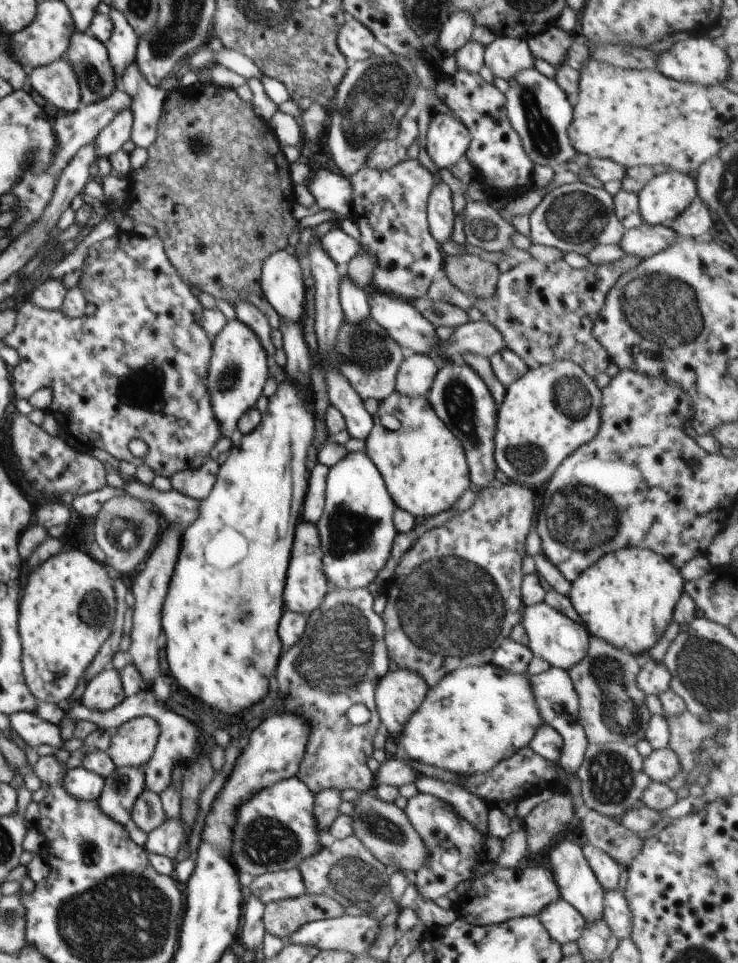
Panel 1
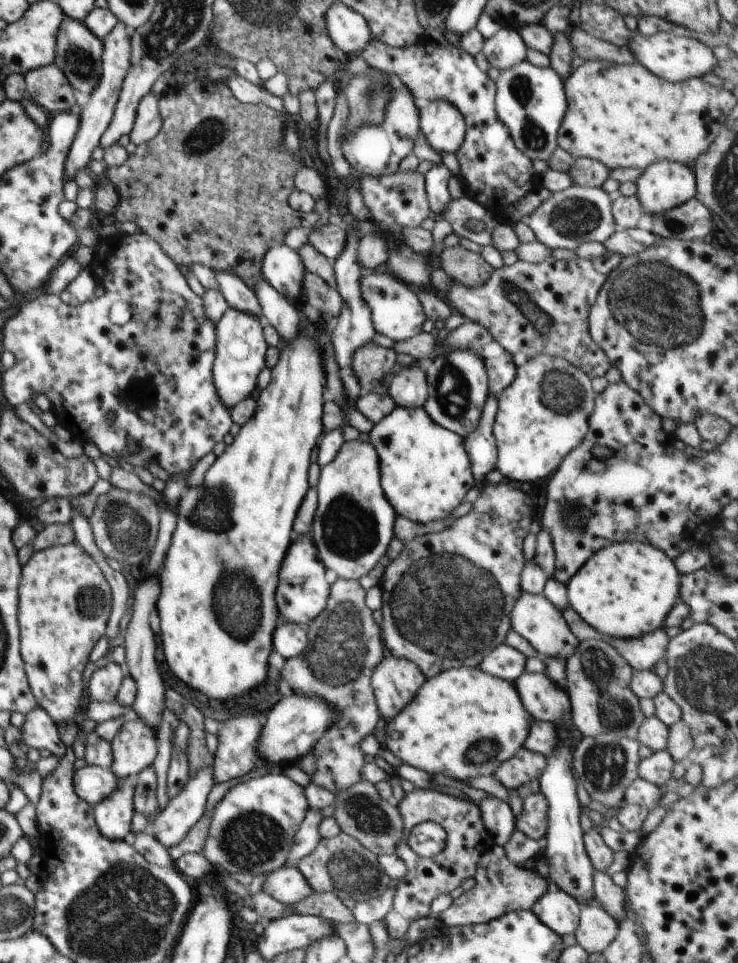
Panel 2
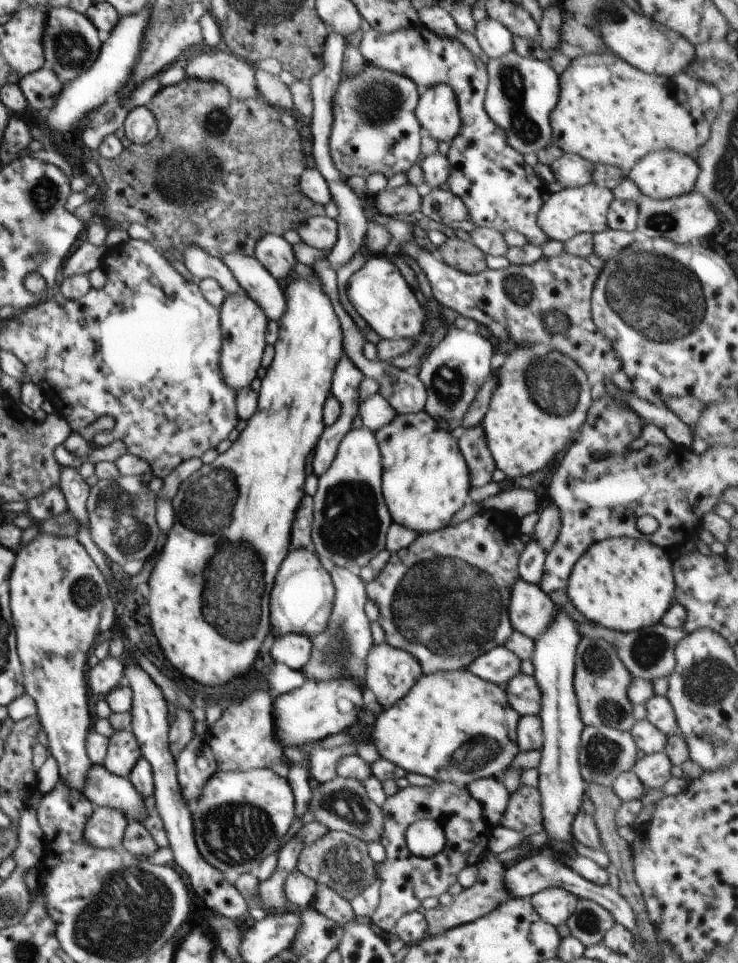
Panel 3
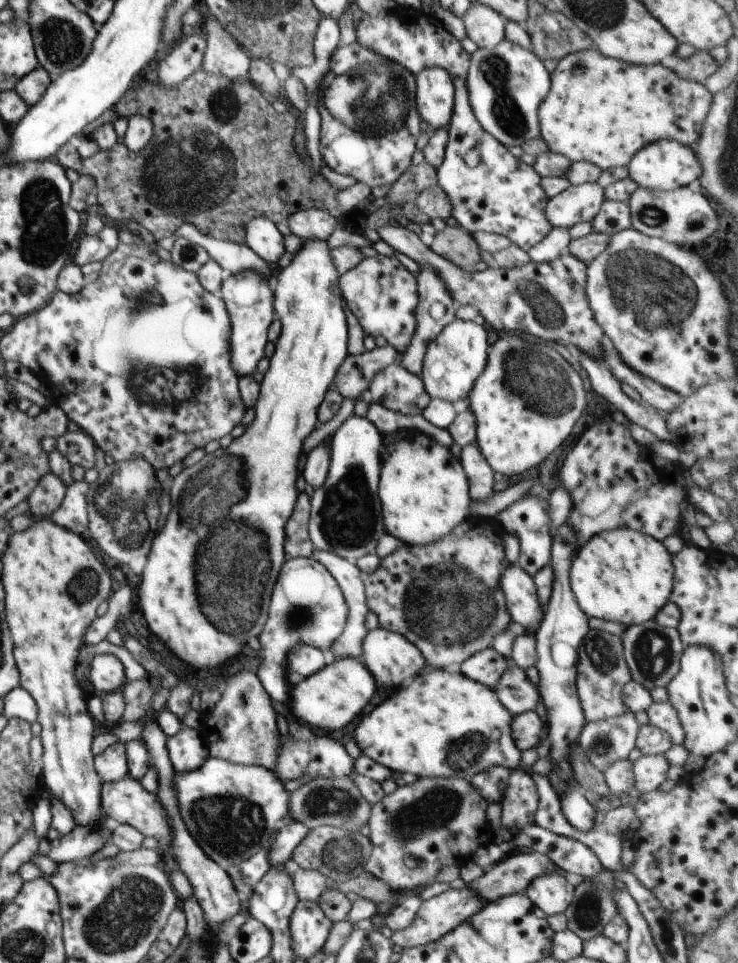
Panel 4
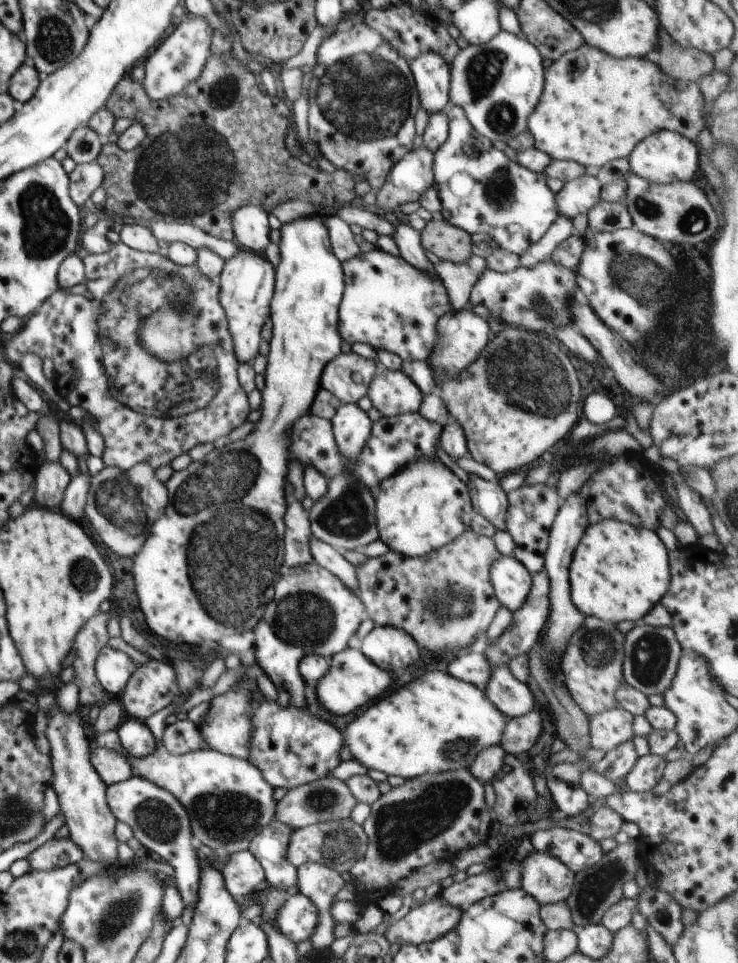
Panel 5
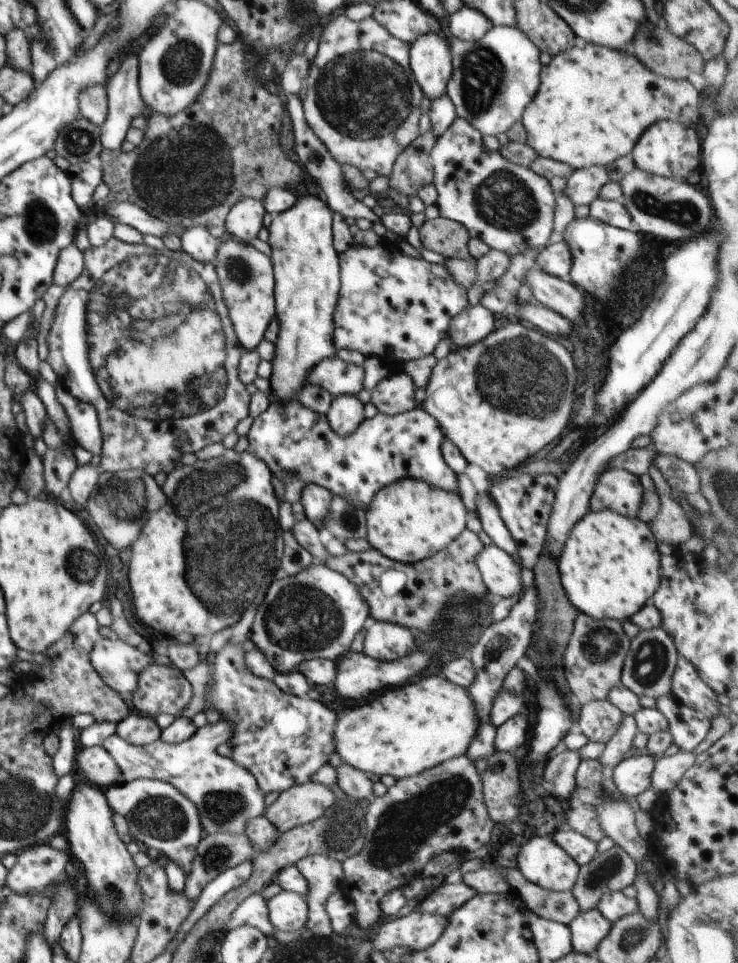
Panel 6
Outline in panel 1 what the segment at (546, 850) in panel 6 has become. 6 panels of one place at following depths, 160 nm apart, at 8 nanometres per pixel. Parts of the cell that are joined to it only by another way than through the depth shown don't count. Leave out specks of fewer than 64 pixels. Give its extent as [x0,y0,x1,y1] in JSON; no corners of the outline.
[537,898,587,945]

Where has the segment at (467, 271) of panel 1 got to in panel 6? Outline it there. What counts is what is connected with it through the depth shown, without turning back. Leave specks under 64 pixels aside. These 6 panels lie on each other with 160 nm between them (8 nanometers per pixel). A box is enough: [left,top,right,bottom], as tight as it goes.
[419,216,472,260]

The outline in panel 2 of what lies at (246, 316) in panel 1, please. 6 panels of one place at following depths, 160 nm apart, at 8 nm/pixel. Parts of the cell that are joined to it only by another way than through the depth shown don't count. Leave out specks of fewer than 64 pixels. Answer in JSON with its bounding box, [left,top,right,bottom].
[216,271,263,319]

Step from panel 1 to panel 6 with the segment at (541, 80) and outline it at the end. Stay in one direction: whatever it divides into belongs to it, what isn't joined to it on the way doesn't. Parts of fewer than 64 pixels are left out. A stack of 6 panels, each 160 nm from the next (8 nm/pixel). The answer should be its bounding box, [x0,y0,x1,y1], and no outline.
[447,25,543,136]

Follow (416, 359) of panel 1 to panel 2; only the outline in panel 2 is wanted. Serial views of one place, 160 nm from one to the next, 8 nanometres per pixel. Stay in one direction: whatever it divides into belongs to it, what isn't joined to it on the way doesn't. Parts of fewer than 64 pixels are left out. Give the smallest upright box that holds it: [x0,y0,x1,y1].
[388,363,427,407]

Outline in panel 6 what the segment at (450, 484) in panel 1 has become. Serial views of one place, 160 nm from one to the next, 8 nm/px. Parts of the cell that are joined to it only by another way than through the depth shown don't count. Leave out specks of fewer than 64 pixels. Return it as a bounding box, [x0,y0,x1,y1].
[366,478,466,563]

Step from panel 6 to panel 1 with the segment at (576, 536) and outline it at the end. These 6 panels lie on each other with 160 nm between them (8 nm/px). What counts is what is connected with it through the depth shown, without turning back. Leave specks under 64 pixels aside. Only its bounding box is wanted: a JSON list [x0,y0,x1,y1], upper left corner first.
[571,547,685,656]

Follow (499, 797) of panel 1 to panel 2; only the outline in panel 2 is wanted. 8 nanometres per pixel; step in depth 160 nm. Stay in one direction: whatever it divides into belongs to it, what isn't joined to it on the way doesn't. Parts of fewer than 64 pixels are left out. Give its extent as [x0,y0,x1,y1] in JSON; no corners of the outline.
[493,746,547,791]

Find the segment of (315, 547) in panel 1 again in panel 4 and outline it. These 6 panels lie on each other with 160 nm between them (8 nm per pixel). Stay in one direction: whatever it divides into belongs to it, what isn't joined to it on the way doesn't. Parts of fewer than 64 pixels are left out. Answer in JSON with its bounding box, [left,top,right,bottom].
[254,557,349,704]

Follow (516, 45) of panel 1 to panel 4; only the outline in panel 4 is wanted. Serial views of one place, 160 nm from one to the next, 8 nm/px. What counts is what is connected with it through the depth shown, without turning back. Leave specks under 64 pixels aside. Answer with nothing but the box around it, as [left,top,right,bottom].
[462,2,506,49]

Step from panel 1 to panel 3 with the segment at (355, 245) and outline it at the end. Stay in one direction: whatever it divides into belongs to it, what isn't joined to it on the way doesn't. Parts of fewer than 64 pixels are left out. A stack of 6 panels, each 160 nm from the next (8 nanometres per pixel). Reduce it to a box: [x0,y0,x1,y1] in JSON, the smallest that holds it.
[296,215,338,256]

